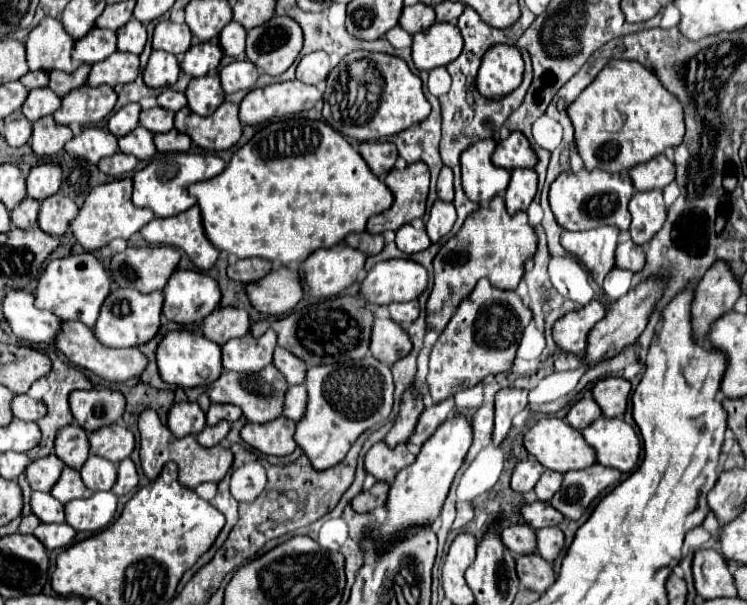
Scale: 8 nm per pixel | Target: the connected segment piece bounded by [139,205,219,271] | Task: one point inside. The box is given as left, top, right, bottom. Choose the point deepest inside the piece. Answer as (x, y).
(184, 231)

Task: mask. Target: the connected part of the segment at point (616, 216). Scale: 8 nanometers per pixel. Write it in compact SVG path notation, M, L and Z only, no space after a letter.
M581 169L579 173L563 173L553 181L549 191L549 203L557 223L567 231L585 231L601 225L613 225L621 231L627 231L631 223L627 211L631 195L633 195L633 181L627 173L611 175L601 169L595 171Z

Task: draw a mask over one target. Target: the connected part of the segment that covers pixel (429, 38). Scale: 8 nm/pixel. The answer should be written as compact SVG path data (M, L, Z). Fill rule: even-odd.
M435 23L413 35L413 63L419 71L447 65L463 51L461 31L451 23Z

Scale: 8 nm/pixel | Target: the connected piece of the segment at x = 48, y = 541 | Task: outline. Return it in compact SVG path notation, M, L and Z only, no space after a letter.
M41 523L33 535L47 547L47 549L59 549L59 547L67 547L73 543L75 537L75 529L69 527L67 523Z

